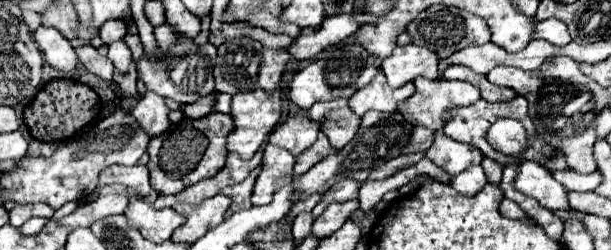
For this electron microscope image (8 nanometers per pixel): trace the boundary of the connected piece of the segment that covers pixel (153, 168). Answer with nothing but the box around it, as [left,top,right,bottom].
[148,113,234,195]

